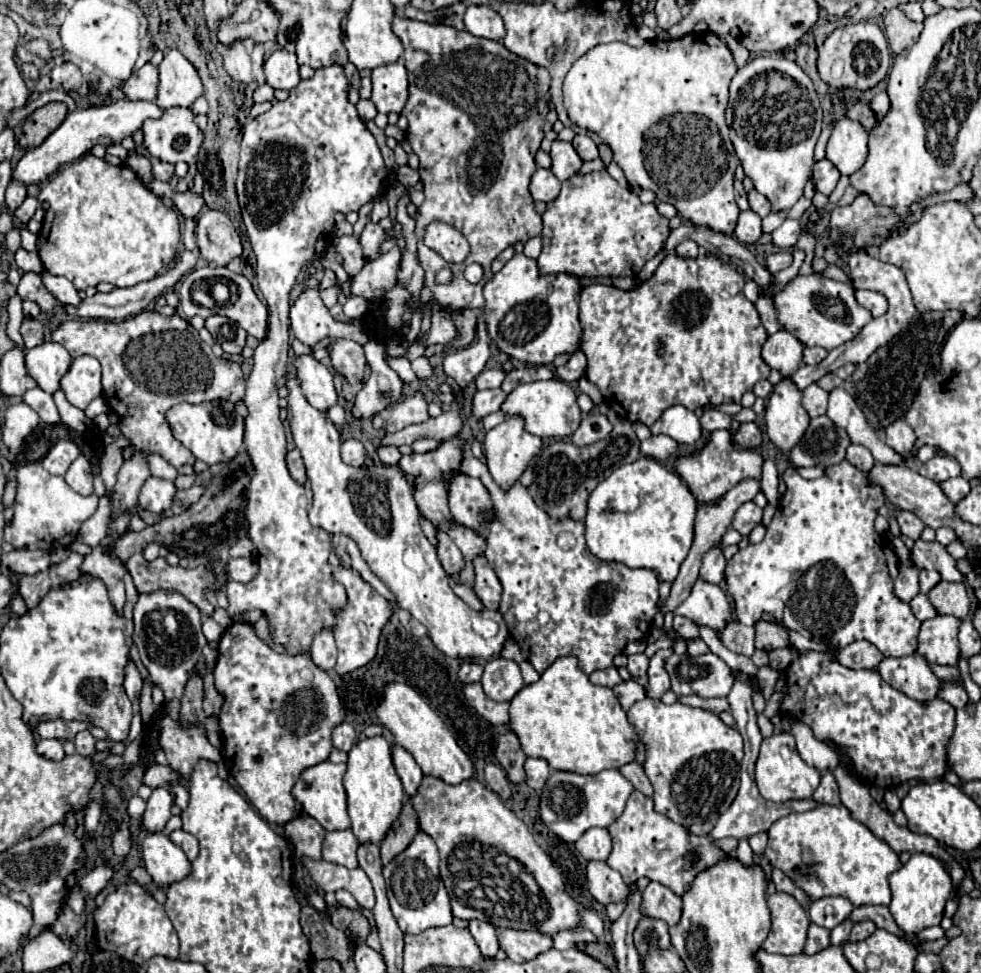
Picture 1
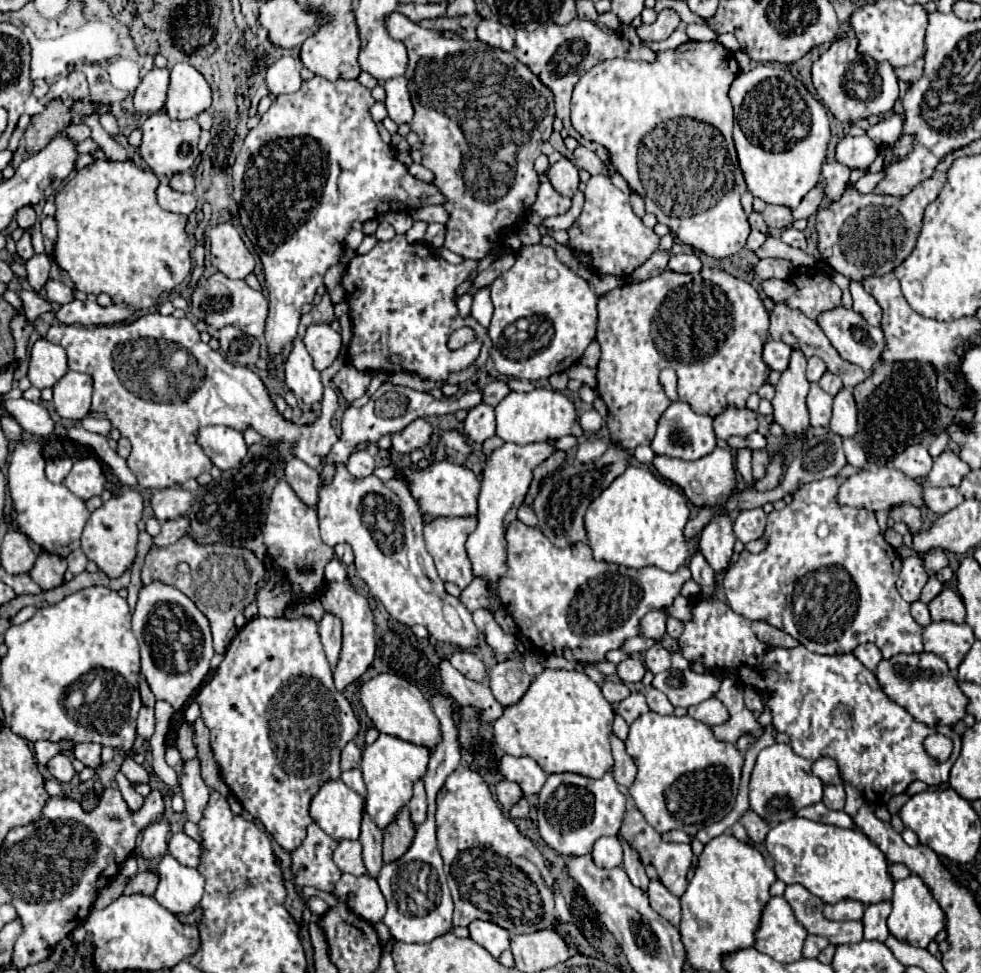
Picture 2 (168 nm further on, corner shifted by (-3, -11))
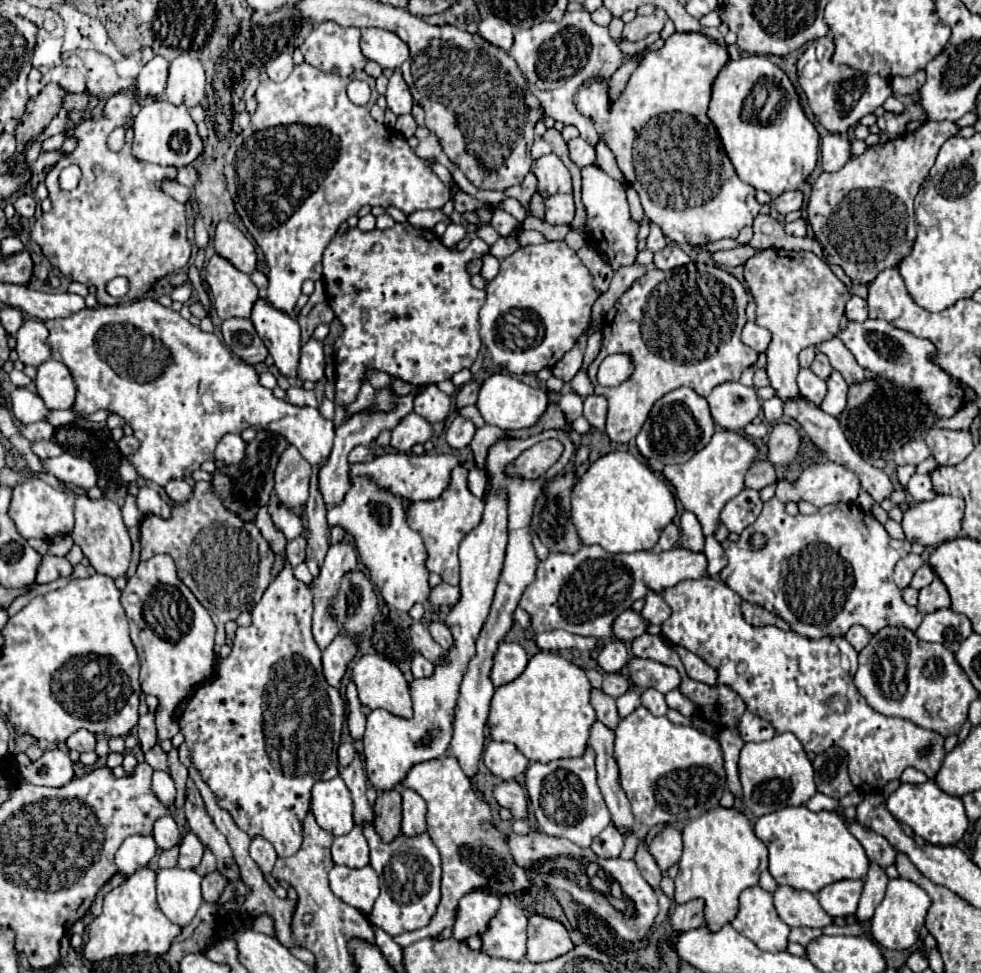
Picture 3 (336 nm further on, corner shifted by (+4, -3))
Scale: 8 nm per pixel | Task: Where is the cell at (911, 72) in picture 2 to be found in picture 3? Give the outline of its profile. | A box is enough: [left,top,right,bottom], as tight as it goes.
[891,72,925,96]

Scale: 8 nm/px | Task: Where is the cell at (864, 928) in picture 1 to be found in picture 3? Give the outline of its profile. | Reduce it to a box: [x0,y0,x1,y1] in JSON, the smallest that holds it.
[857,864,887,920]

